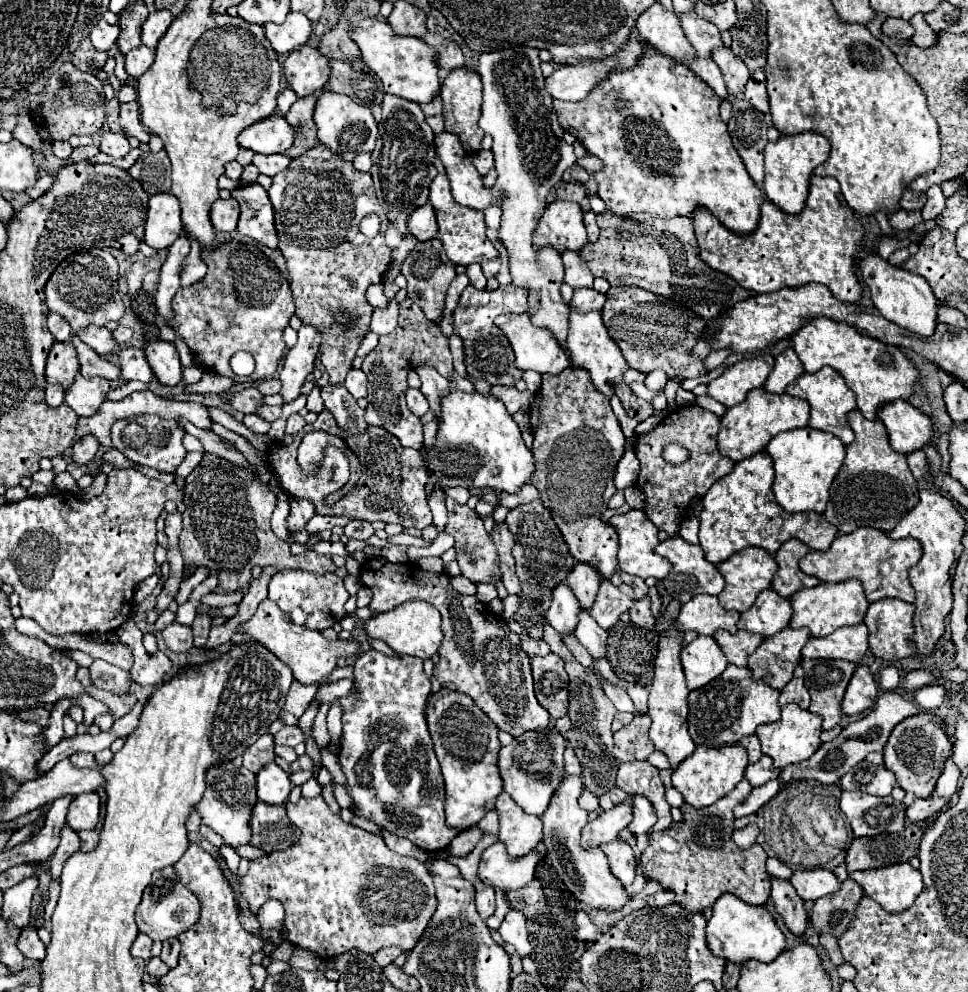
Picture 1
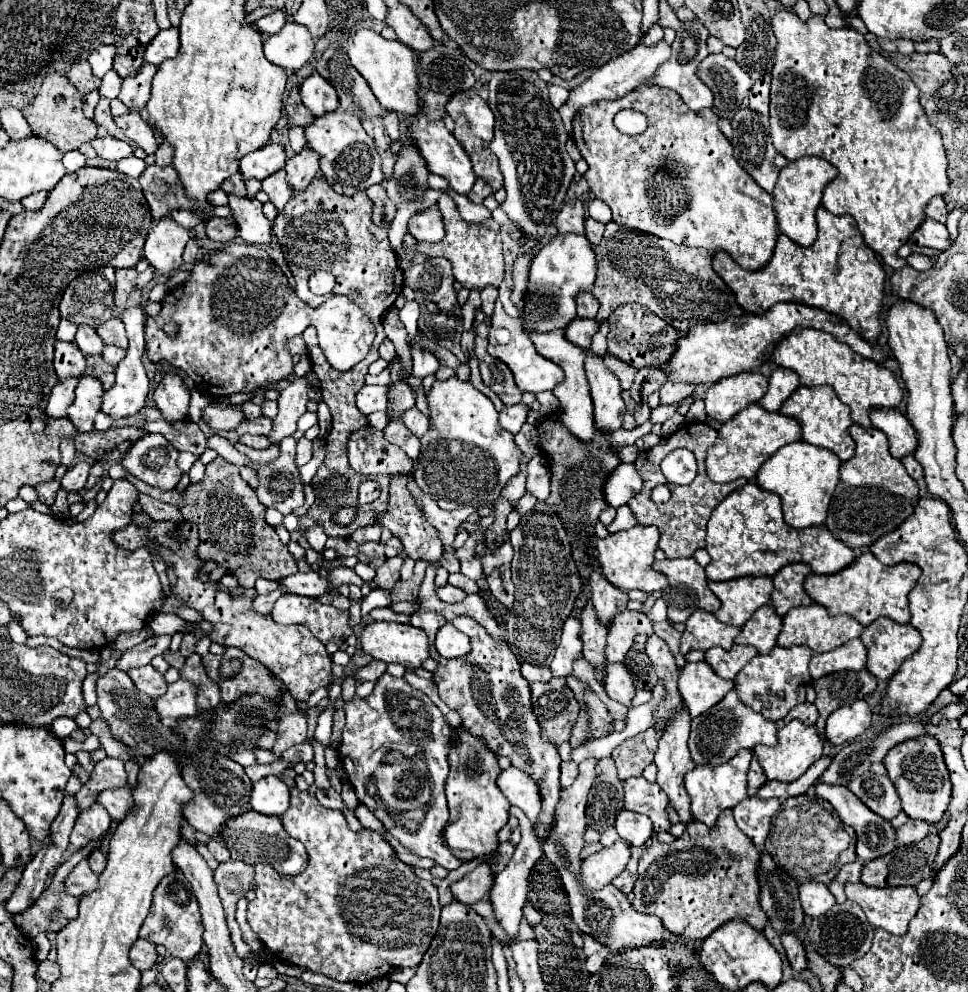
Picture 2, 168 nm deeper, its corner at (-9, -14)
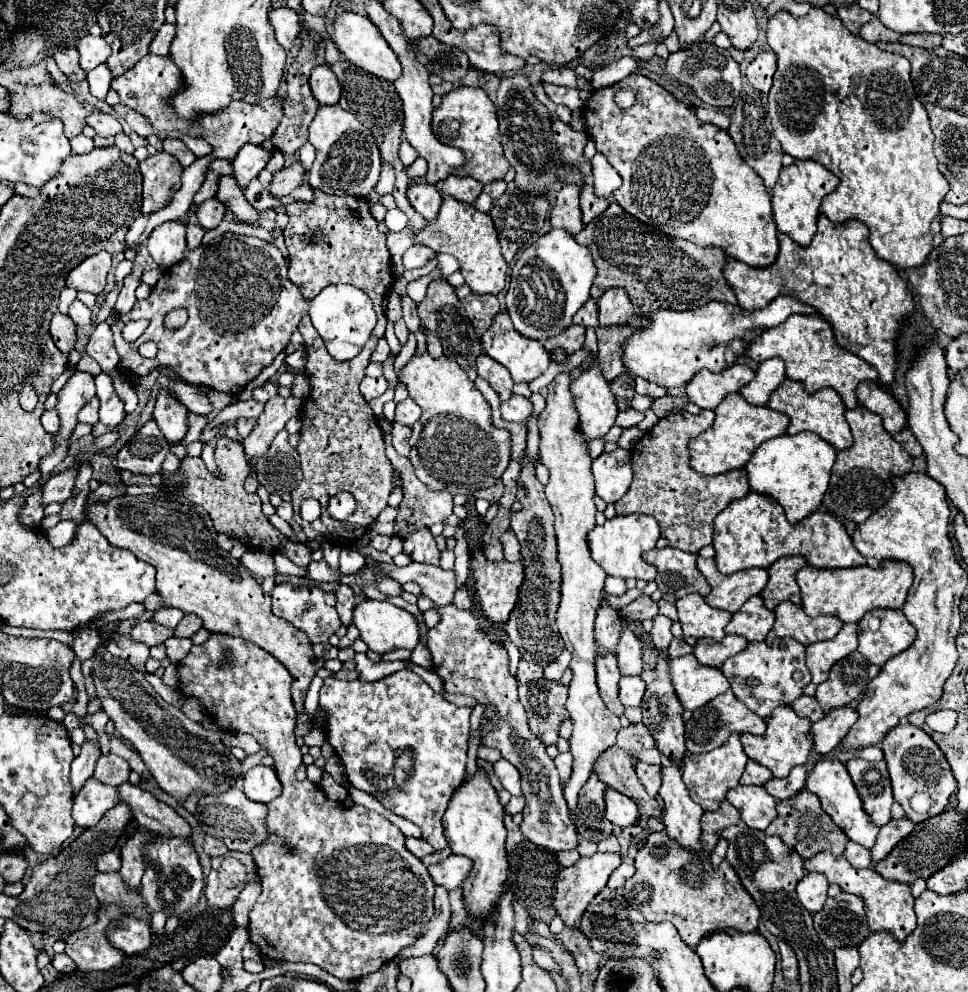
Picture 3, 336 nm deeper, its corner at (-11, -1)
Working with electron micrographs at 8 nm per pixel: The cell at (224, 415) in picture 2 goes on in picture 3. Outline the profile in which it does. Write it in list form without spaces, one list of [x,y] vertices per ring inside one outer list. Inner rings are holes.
[[[177,379],[171,383],[169,391],[173,393],[173,397],[177,397],[177,401],[181,401],[181,405],[187,407],[189,413],[195,413],[195,415],[209,415],[211,413],[211,403],[199,391],[199,387],[187,385],[187,383]]]

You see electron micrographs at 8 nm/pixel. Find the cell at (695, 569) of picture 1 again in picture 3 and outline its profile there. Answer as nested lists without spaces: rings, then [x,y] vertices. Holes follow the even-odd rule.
[[[673,547],[653,549],[643,553],[643,559],[657,567],[657,585],[659,591],[671,593],[673,597],[685,597],[687,593],[707,595],[711,591],[705,577],[701,577],[695,561],[697,555],[685,553]]]

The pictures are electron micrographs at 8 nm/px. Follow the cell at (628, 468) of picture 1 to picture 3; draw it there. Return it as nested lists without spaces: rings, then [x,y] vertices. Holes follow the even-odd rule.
[[[617,449],[613,453],[603,453],[593,461],[595,491],[605,503],[615,503],[627,493],[633,479],[629,455],[631,453],[625,449]]]

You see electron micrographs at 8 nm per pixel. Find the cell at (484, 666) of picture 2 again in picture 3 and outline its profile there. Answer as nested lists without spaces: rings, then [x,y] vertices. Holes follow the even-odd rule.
[[[455,605],[439,609],[441,621],[429,629],[427,647],[433,657],[433,669],[443,679],[447,693],[463,693],[485,705],[485,717],[493,719],[497,727],[485,735],[485,745],[499,749],[501,757],[511,761],[521,773],[521,789],[527,801],[523,809],[523,823],[519,825],[523,837],[553,853],[571,851],[577,847],[577,831],[569,817],[563,785],[559,781],[553,759],[547,757],[545,745],[529,731],[527,715],[517,697],[517,679],[509,673],[507,649],[493,643],[479,627],[471,611],[461,611]]]

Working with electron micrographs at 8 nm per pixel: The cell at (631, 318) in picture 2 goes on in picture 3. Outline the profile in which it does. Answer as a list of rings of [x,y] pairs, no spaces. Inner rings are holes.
[[[607,289],[597,299],[597,309],[599,309],[599,325],[611,327],[611,325],[625,325],[629,323],[633,331],[643,329],[647,321],[635,313],[635,305],[629,301],[627,293],[623,289]]]

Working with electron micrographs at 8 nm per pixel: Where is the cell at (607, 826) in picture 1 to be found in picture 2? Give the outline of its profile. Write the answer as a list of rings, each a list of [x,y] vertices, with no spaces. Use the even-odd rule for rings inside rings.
[[[617,840],[613,846],[601,848],[599,852],[587,856],[583,860],[581,870],[581,882],[587,890],[603,888],[609,884],[621,870],[625,870],[629,862],[629,844],[623,840]]]

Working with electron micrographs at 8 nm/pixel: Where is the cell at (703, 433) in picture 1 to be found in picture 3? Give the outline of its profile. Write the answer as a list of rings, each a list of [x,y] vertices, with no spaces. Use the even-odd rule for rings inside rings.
[[[673,411],[665,417],[661,417],[651,431],[647,431],[631,449],[631,465],[633,465],[633,483],[629,491],[615,503],[617,515],[633,515],[633,513],[647,513],[657,519],[661,525],[661,535],[669,539],[669,545],[687,553],[699,553],[701,547],[709,545],[713,539],[713,521],[717,513],[721,513],[731,501],[741,499],[749,493],[749,483],[747,483],[747,473],[745,469],[733,469],[715,477],[705,477],[695,473],[689,467],[689,449],[687,443],[689,439],[697,437],[705,429],[713,425],[715,413],[713,411],[701,411],[697,415],[691,415],[687,411]]]

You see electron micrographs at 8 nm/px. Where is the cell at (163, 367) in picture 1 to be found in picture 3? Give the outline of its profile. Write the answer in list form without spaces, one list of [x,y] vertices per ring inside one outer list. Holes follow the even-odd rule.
[[[163,391],[159,395],[155,411],[153,411],[153,419],[171,445],[181,443],[189,429],[187,427],[187,411],[181,407],[181,403],[169,391]]]

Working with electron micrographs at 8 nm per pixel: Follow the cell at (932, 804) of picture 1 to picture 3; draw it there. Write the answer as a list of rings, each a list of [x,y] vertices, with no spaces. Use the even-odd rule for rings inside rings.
[[[903,817],[903,819],[891,819],[885,827],[881,827],[879,829],[879,835],[877,835],[877,841],[875,841],[875,845],[871,847],[871,861],[873,861],[873,865],[877,863],[877,861],[881,861],[883,857],[887,857],[889,853],[891,853],[891,849],[903,839],[903,837],[907,837],[911,831],[913,831],[913,823],[907,819],[907,817]]]

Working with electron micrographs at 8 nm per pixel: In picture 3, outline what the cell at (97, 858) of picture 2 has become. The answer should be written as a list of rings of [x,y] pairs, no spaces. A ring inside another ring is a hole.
[[[109,851],[109,853],[103,853],[99,859],[97,859],[97,871],[101,873],[107,873],[107,871],[119,871],[121,869],[121,861],[119,861],[119,855]]]

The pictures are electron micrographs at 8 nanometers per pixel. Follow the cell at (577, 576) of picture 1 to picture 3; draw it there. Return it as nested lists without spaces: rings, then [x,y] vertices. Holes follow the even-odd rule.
[[[603,655],[597,657],[597,685],[599,685],[599,695],[605,701],[607,709],[613,711],[617,717],[623,715],[625,707],[621,705],[617,693],[619,693],[619,669],[617,669],[617,659],[613,655]]]

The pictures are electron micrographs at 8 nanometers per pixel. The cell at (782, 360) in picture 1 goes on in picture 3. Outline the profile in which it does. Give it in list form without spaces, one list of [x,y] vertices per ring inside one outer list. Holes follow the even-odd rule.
[[[777,357],[767,359],[757,367],[753,381],[749,381],[749,385],[745,385],[745,389],[741,389],[739,393],[751,405],[765,405],[769,401],[769,395],[777,389],[777,385],[783,379],[785,379],[785,363]]]

